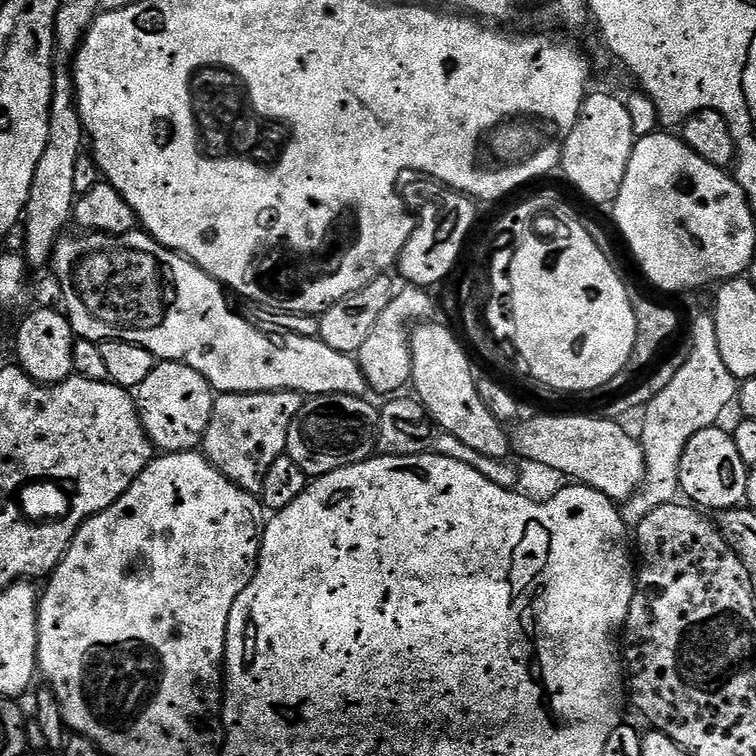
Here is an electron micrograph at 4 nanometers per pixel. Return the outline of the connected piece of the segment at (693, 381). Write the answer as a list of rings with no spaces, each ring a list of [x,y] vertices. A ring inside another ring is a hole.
[[[711,314],[698,315],[692,324],[692,350],[685,355],[682,369],[642,410],[642,430],[638,439],[643,448],[644,478],[639,489],[621,507],[627,527],[635,528],[659,505],[671,504],[679,495],[680,466],[686,442],[699,430],[715,427],[724,410],[737,399],[738,381],[726,369],[718,351],[716,319]]]

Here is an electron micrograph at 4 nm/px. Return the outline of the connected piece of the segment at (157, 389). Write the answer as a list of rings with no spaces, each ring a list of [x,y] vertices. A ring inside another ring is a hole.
[[[179,360],[157,363],[156,369],[135,389],[136,408],[153,449],[161,453],[191,452],[204,442],[206,426],[210,426],[210,414],[216,401],[210,382],[198,370]]]

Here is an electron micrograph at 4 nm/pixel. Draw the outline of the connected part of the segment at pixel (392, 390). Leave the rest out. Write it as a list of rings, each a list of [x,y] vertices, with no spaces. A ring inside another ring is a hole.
[[[404,286],[401,292],[399,289],[393,295],[390,306],[382,310],[378,322],[374,322],[374,327],[370,329],[366,342],[362,342],[358,353],[360,369],[369,389],[373,393],[381,392],[381,397],[388,398],[393,394],[403,393],[409,387],[412,378],[410,326],[433,319],[432,300],[424,292],[427,291],[420,286]]]

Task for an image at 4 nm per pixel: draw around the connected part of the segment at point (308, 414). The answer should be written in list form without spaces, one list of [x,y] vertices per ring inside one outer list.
[[[313,396],[305,399],[294,422],[290,422],[287,455],[310,478],[325,476],[339,468],[371,460],[376,452],[376,431],[380,417],[377,405],[364,396]]]

